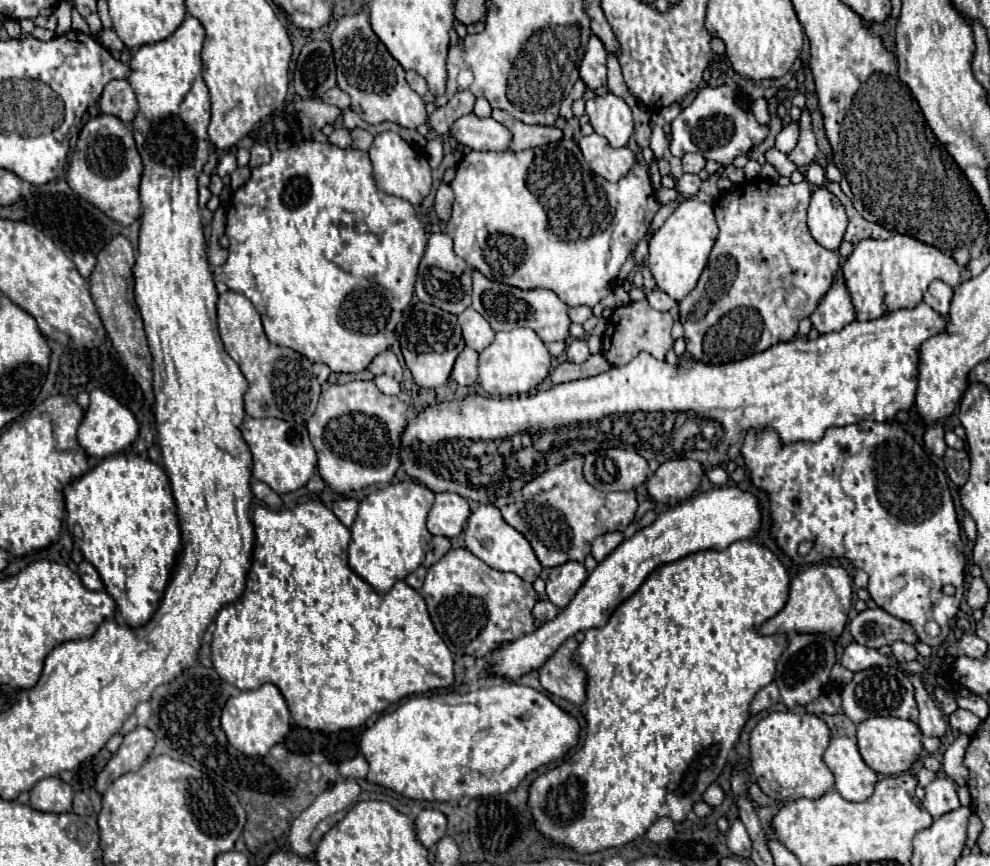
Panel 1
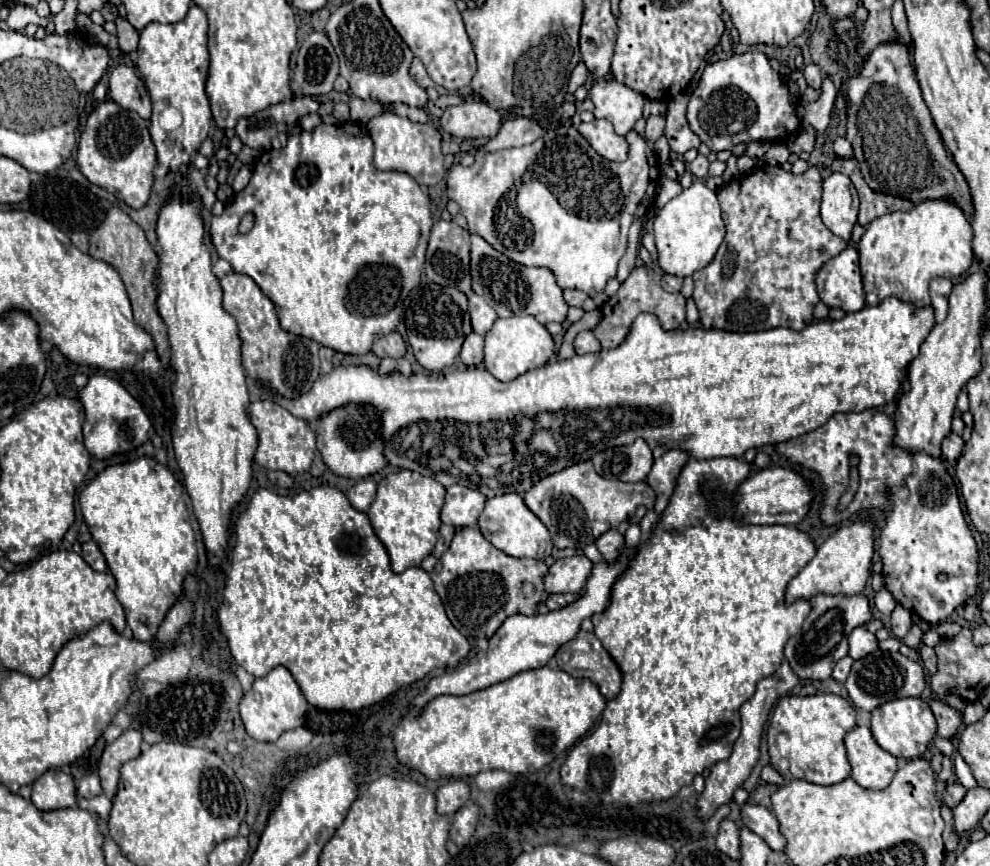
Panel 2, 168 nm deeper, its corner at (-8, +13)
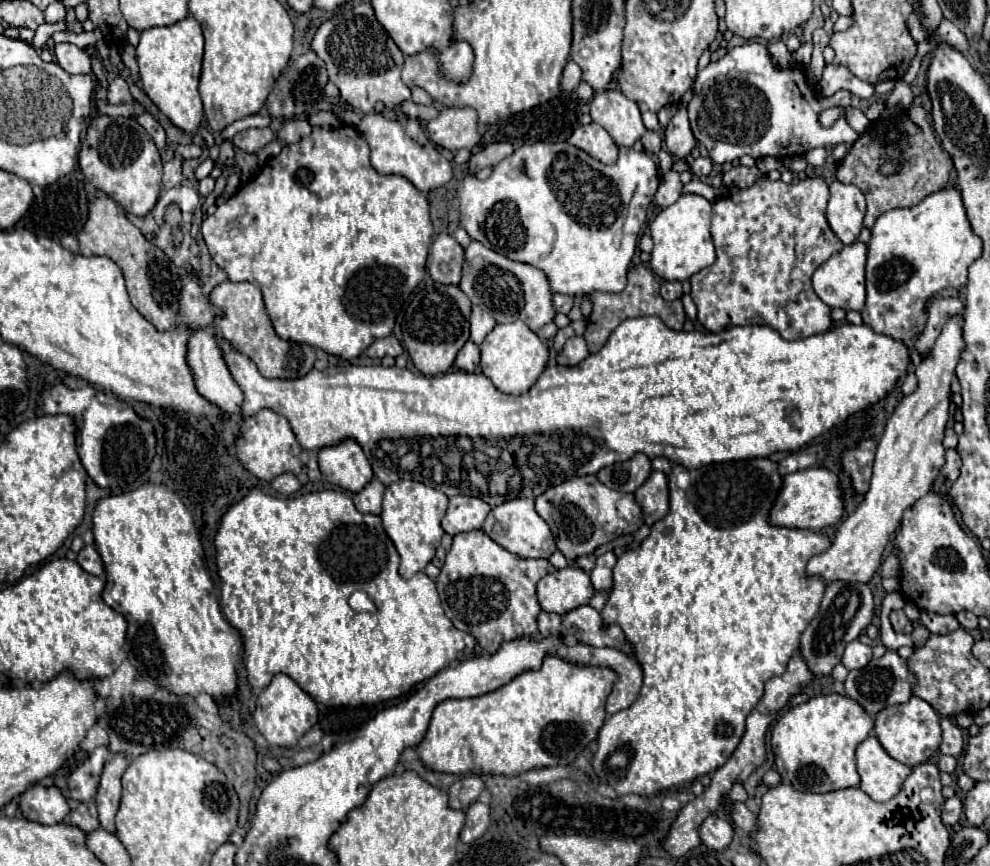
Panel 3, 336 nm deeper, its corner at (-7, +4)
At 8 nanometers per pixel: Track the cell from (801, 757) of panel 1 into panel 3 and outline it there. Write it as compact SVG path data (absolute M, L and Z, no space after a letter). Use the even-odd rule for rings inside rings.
M838 693L812 697L788 709L772 729L772 751L782 783L808 793L856 787L860 775L856 771L854 751L870 735L872 727L872 717L854 699Z

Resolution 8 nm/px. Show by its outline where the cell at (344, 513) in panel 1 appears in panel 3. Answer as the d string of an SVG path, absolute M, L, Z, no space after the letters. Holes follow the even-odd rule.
M372 479L362 491L354 493L352 499L360 513L378 515L382 511L382 495L384 495L384 485L378 479Z

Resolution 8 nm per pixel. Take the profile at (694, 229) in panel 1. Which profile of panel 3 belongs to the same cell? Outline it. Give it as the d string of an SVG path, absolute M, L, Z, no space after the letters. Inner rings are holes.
M680 195L680 199L674 205L660 211L650 225L654 241L650 259L652 271L666 281L686 281L696 271L710 267L716 261L710 223L712 223L712 205L700 195Z

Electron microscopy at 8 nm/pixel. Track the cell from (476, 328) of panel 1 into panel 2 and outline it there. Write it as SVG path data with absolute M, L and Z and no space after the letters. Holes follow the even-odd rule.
M469 294L469 314L471 314L473 330L477 334L485 334L497 320L495 310L477 294Z

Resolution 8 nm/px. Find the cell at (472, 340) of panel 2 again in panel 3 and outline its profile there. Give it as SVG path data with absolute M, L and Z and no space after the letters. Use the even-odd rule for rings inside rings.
M468 341L468 343L460 349L460 355L456 357L454 367L472 373L472 371L478 371L478 365L480 365L480 349L478 349L478 345L474 345L472 341Z

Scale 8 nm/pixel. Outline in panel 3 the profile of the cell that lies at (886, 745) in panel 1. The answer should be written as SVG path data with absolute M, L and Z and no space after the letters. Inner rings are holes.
M912 697L908 703L886 707L876 715L874 721L874 735L878 737L884 751L894 757L896 761L916 767L928 761L940 745L940 715L920 697Z

